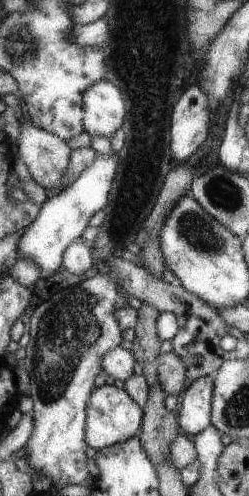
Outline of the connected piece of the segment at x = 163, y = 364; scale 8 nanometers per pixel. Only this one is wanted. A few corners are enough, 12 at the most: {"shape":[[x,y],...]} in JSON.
{"shape":[[174,352],[159,354],[157,376],[166,395],[184,391],[185,365]]}

